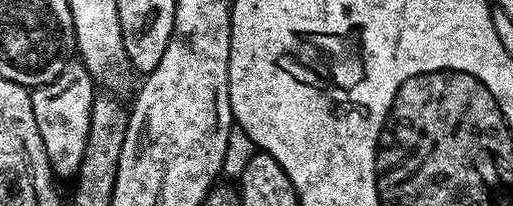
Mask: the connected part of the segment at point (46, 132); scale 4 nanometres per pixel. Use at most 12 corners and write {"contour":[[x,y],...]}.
{"contour":[[80,61],[30,91],[55,176],[77,172],[95,81]]}

